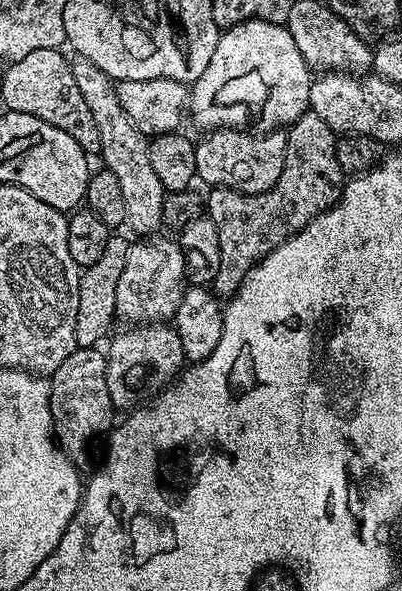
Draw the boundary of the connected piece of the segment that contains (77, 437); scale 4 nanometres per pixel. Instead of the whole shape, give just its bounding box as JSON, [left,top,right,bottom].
[48,348,115,468]

